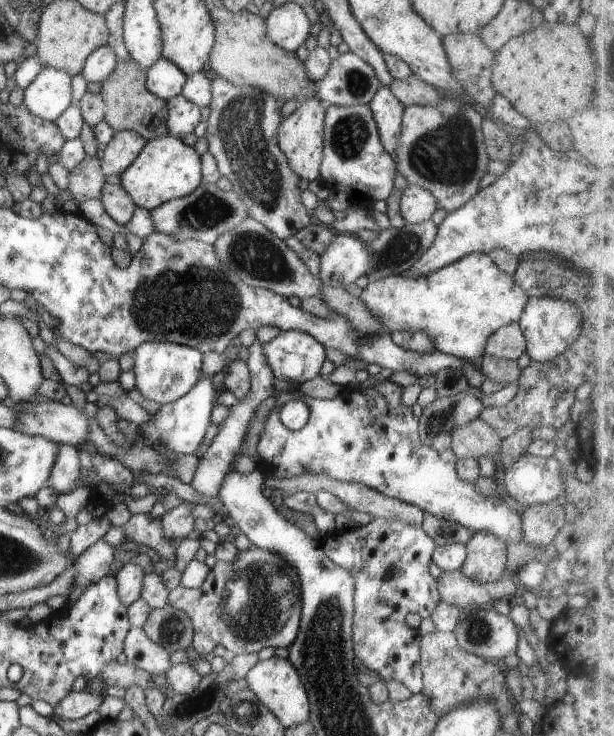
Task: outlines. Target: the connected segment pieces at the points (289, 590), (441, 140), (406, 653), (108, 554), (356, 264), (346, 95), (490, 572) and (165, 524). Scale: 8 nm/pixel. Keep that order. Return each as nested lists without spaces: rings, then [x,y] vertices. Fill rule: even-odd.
[[[250,546],[248,550],[244,552],[239,551],[238,557],[235,562],[223,562],[218,561],[216,566],[210,570],[208,577],[204,580],[204,583],[196,589],[184,587],[179,585],[177,588],[174,588],[169,595],[169,606],[176,608],[177,610],[183,611],[190,619],[193,625],[194,635],[192,647],[196,649],[196,652],[200,655],[201,658],[204,658],[208,653],[213,652],[214,648],[221,644],[224,646],[226,651],[231,656],[240,655],[243,653],[259,653],[263,648],[272,647],[274,649],[281,649],[290,647],[294,640],[298,637],[299,627],[301,624],[301,599],[299,592],[298,576],[295,574],[294,570],[276,554],[271,554],[266,550]]]
[[[444,95],[438,107],[405,106],[402,129],[393,156],[397,172],[406,179],[408,185],[428,190],[437,199],[438,207],[447,213],[458,210],[479,192],[481,179],[487,174],[490,161],[481,130],[483,120],[479,110],[456,96]]]
[[[376,517],[366,526],[358,526],[355,530],[334,530],[320,544],[325,556],[337,566],[344,568],[353,577],[355,596],[353,599],[353,650],[355,658],[366,668],[377,672],[386,683],[391,679],[402,682],[413,694],[423,690],[423,675],[419,668],[420,642],[422,635],[419,630],[409,628],[405,617],[409,613],[418,614],[422,619],[431,617],[432,612],[440,604],[438,582],[430,574],[432,554],[437,548],[436,542],[422,527],[417,527],[405,521],[387,520]]]
[[[103,539],[98,540],[93,546],[90,546],[73,564],[76,572],[76,587],[72,595],[67,598],[67,606],[74,603],[79,595],[88,589],[93,583],[100,581],[108,576],[109,567],[112,565],[115,548],[112,548],[108,542]]]
[[[338,234],[320,256],[319,278],[322,283],[328,287],[344,289],[367,275],[371,260],[366,243],[350,234]]]
[[[351,51],[331,60],[329,70],[315,87],[317,98],[327,104],[350,107],[368,105],[382,84],[375,71]]]
[[[478,532],[466,544],[467,558],[462,575],[478,583],[496,583],[507,567],[507,545],[496,536]]]
[[[184,502],[178,508],[168,509],[162,516],[161,528],[168,541],[179,542],[190,536],[195,536],[195,519],[191,514],[192,504]]]

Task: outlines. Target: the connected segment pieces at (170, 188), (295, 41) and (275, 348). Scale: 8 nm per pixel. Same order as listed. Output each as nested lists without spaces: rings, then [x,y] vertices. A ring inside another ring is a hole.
[[[170,134],[147,142],[136,161],[122,174],[121,186],[127,191],[136,208],[148,211],[159,208],[173,199],[192,194],[202,184],[201,156],[180,137]]]
[[[291,1],[279,8],[273,8],[265,22],[272,42],[292,53],[296,53],[306,43],[312,28],[303,6]]]
[[[298,330],[282,331],[264,346],[268,365],[276,379],[302,385],[322,375],[326,348],[310,334]]]

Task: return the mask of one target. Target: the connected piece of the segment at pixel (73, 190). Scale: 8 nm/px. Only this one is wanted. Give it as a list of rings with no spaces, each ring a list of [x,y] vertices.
[[[86,156],[82,163],[69,174],[69,191],[74,201],[80,203],[89,199],[99,199],[106,184],[98,157]]]

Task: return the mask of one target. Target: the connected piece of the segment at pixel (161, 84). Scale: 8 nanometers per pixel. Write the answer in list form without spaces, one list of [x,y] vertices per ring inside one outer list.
[[[165,57],[145,70],[146,89],[162,100],[179,96],[188,76]]]

